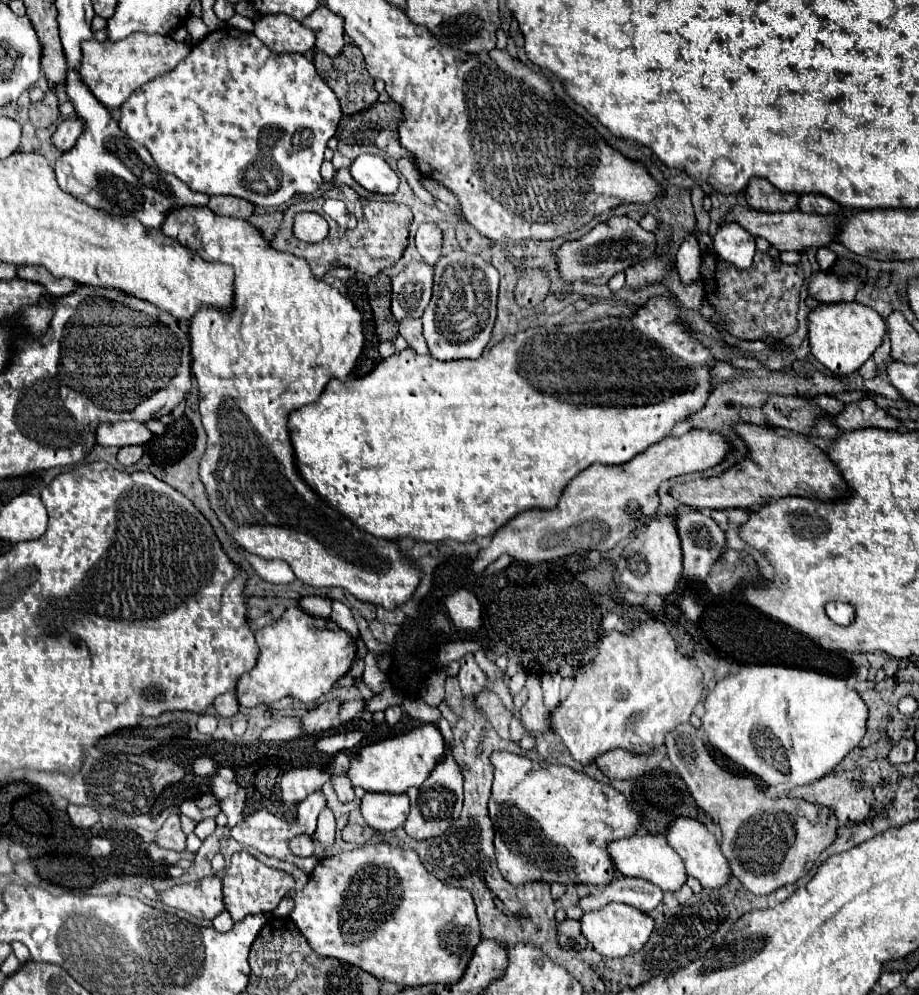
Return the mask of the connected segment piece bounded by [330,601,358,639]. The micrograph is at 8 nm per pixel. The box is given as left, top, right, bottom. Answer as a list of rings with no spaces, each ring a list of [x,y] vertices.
[[[334,601],[334,603],[332,603],[332,615],[330,615],[330,619],[332,619],[334,623],[338,623],[344,631],[348,631],[354,639],[358,637],[356,621],[354,621],[354,617],[352,617],[350,609],[348,609],[342,601]]]

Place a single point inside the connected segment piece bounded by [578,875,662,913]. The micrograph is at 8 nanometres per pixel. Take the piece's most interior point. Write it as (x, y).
(639, 893)

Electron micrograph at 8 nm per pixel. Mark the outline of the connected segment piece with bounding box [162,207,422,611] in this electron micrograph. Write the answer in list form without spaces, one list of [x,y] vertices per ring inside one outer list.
[[[182,207],[182,209],[174,209],[168,217],[166,217],[166,221],[164,221],[164,225],[162,225],[162,231],[166,233],[166,235],[170,235],[170,237],[176,237],[182,245],[186,245],[186,247],[190,247],[192,251],[198,251],[200,255],[202,255],[202,251],[200,251],[200,237],[202,237],[202,245],[206,245],[206,243],[210,243],[210,241],[216,241],[220,247],[222,247],[222,253],[220,253],[220,263],[226,263],[226,265],[230,265],[230,267],[234,267],[234,273],[236,273],[236,279],[234,279],[234,311],[230,313],[230,315],[222,315],[220,311],[216,311],[216,309],[212,309],[212,307],[202,307],[196,315],[194,315],[194,319],[192,319],[192,323],[190,323],[190,345],[192,345],[192,373],[194,373],[194,377],[196,377],[196,381],[198,381],[198,397],[200,397],[200,415],[202,415],[202,423],[204,423],[204,429],[206,429],[206,433],[208,433],[208,447],[206,447],[206,453],[204,453],[204,457],[202,457],[202,461],[200,461],[200,479],[202,479],[202,483],[204,483],[204,487],[206,487],[206,493],[208,493],[208,499],[210,499],[210,505],[212,505],[212,509],[216,511],[216,515],[218,515],[218,519],[224,523],[224,527],[226,527],[226,531],[232,535],[232,539],[244,549],[244,551],[248,551],[248,553],[252,553],[252,555],[258,555],[258,557],[262,557],[262,559],[280,559],[280,561],[286,561],[288,565],[290,565],[290,569],[294,571],[294,575],[300,579],[300,581],[304,581],[306,585],[312,585],[312,587],[340,587],[340,589],[346,589],[348,593],[352,593],[358,601],[362,601],[362,603],[372,603],[372,605],[380,605],[380,607],[384,607],[386,611],[394,611],[394,609],[398,609],[398,607],[402,607],[404,603],[408,603],[410,599],[412,599],[412,595],[414,595],[414,591],[416,591],[416,587],[418,587],[418,583],[420,583],[420,579],[422,579],[422,569],[414,563],[414,561],[410,561],[402,551],[400,551],[400,547],[398,547],[398,541],[386,541],[386,539],[376,539],[376,537],[372,537],[372,535],[368,535],[368,533],[364,533],[364,531],[360,531],[358,533],[358,529],[350,523],[350,519],[346,519],[346,517],[342,517],[340,513],[336,513],[336,511],[332,511],[332,507],[328,507],[328,503],[324,503],[314,491],[312,491],[312,487],[308,487],[308,483],[304,483],[304,479],[300,479],[300,473],[296,471],[296,463],[294,463],[294,451],[292,451],[292,441],[290,441],[290,433],[288,433],[288,417],[290,417],[290,413],[292,411],[296,411],[296,409],[300,409],[300,407],[304,407],[304,405],[310,405],[310,403],[314,403],[320,395],[322,395],[322,391],[324,391],[324,387],[326,387],[326,383],[330,381],[330,379],[340,379],[340,381],[346,381],[348,379],[348,375],[350,375],[350,371],[354,369],[354,365],[356,365],[356,361],[358,361],[358,357],[360,357],[360,353],[362,353],[362,347],[364,347],[364,333],[362,333],[362,313],[354,307],[354,303],[348,299],[348,297],[344,297],[338,289],[334,289],[334,287],[330,287],[328,283],[324,283],[324,281],[320,281],[320,279],[316,279],[314,275],[312,275],[312,271],[310,271],[310,267],[308,267],[308,263],[304,263],[304,259],[300,259],[300,257],[294,257],[294,255],[290,255],[290,253],[278,253],[276,249],[272,249],[270,245],[268,245],[268,241],[260,235],[260,231],[256,231],[252,225],[248,225],[246,221],[242,221],[242,219],[232,219],[232,217],[220,217],[220,215],[214,215],[208,207]]]

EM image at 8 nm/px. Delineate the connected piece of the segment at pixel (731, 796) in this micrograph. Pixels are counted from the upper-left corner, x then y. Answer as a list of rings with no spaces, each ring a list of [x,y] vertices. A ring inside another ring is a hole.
[[[680,723],[672,729],[672,733],[666,735],[666,749],[668,757],[678,769],[680,777],[686,781],[694,801],[702,811],[714,811],[718,817],[718,823],[722,827],[722,853],[728,857],[732,865],[734,877],[754,895],[770,895],[778,887],[784,887],[788,883],[796,883],[802,879],[818,859],[818,855],[836,839],[836,813],[826,805],[808,803],[804,799],[770,799],[762,791],[756,789],[752,779],[748,777],[736,777],[714,763],[708,749],[704,747],[704,741],[700,739],[700,733],[690,723]]]

